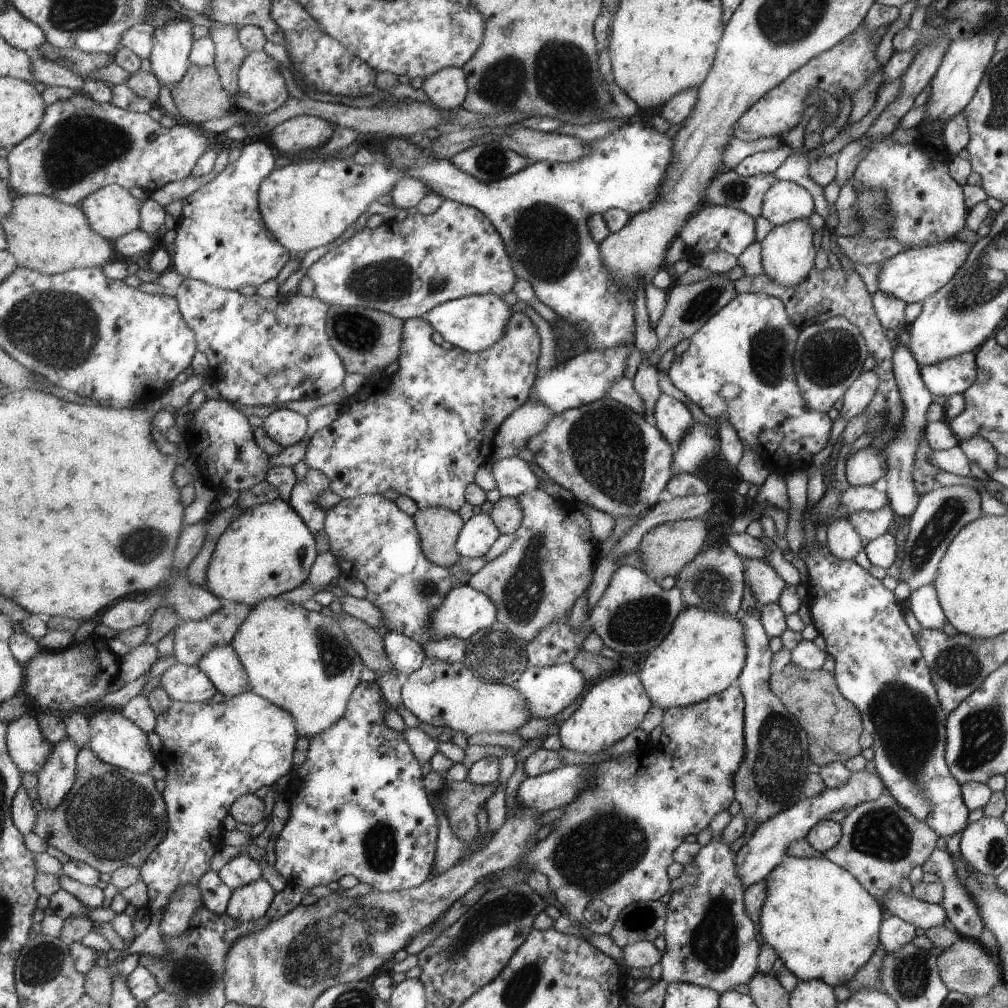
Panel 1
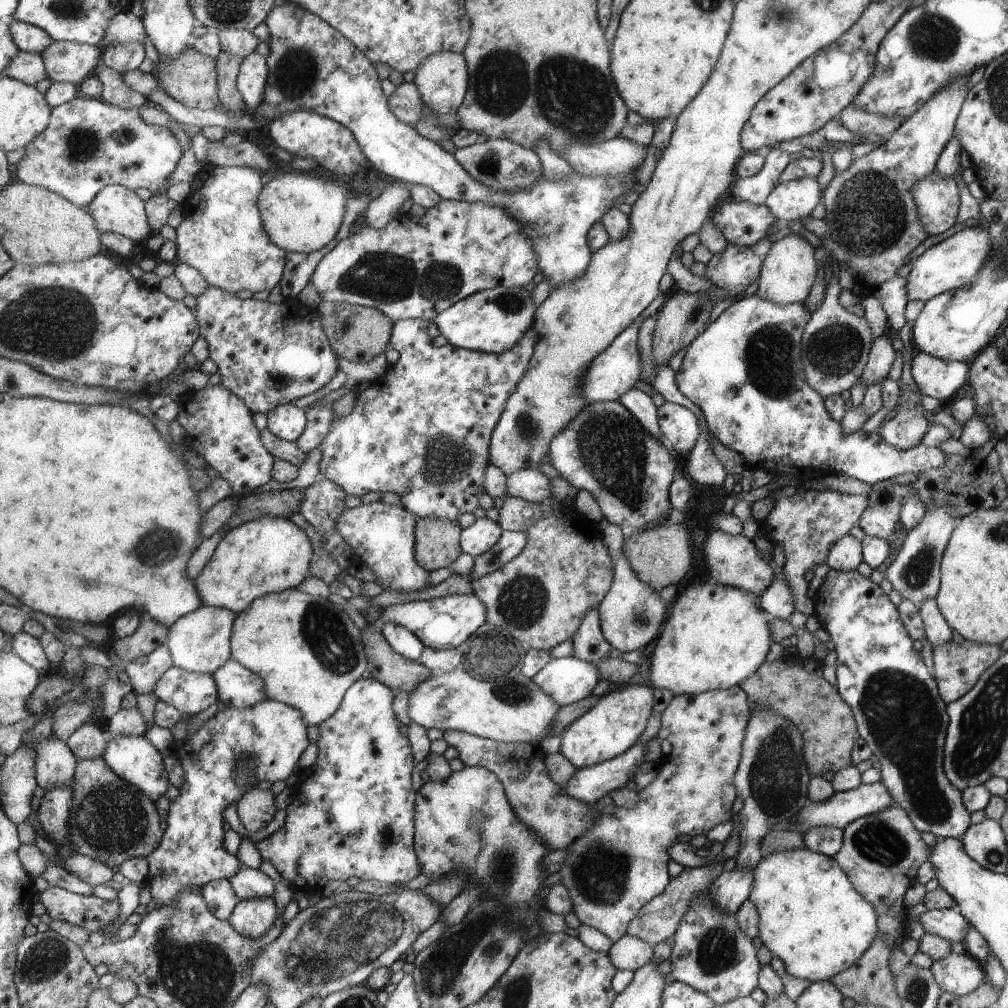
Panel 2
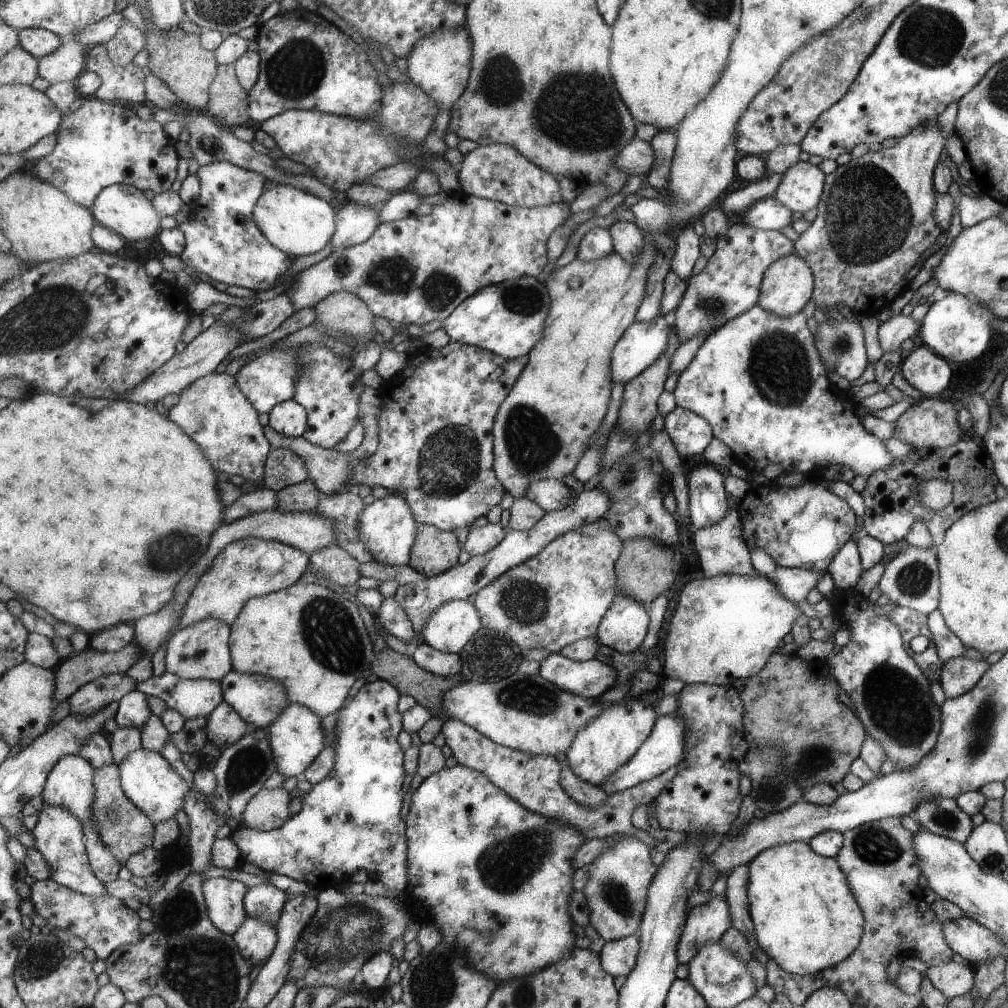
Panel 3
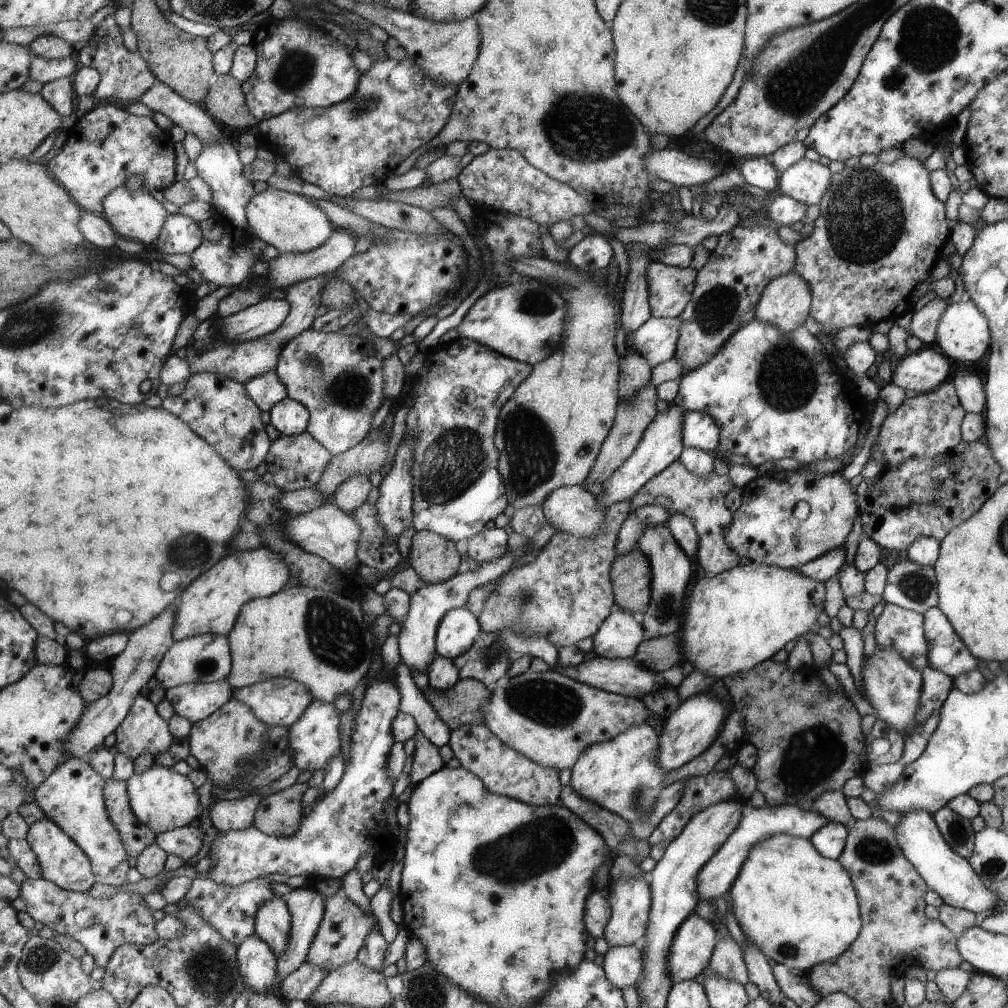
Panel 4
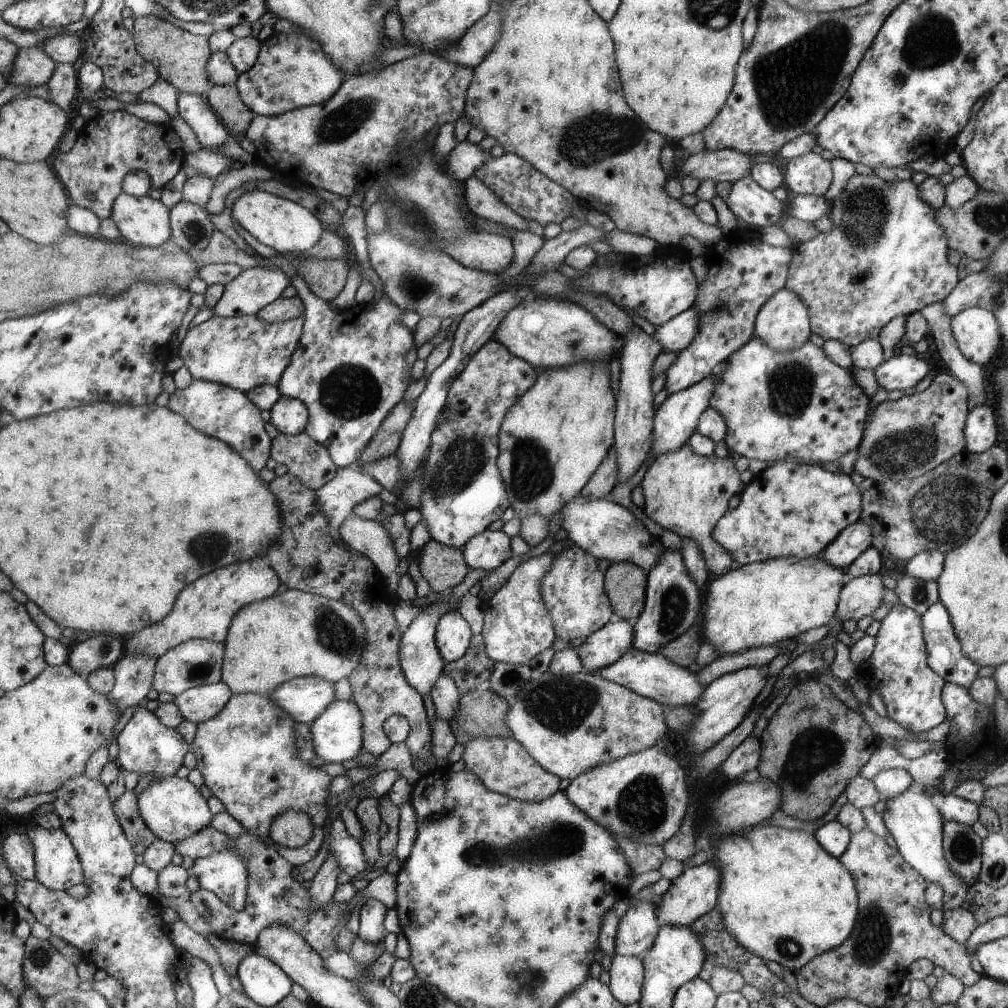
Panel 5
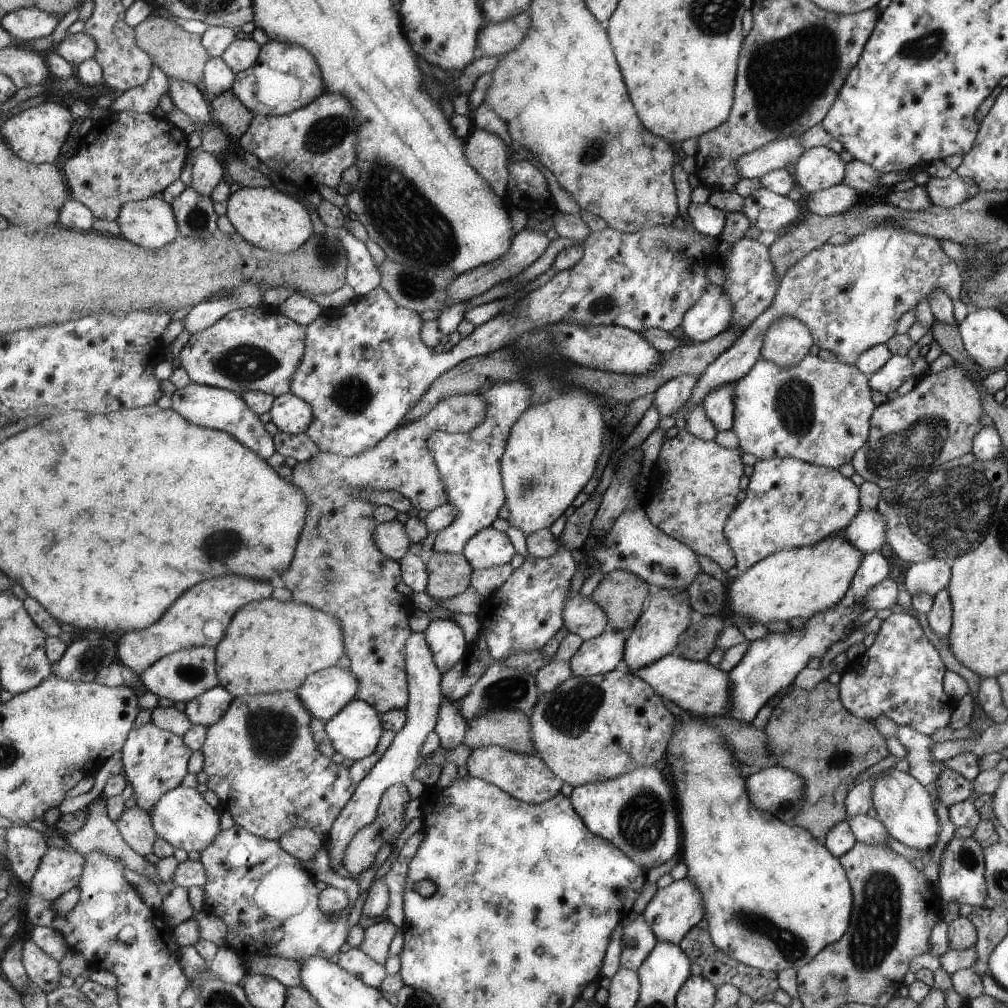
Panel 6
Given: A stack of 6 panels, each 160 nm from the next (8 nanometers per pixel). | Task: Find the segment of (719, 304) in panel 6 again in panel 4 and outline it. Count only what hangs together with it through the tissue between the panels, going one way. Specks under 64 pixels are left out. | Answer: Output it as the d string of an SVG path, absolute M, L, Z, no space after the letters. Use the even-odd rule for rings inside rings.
M649 317L634 333L622 337L622 345L637 351L653 368L674 356L679 317Z

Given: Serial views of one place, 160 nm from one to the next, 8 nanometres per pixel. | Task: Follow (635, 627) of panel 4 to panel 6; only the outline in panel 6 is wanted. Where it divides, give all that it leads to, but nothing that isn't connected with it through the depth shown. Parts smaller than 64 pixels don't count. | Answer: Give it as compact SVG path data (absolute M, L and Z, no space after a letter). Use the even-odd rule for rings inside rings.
M608 628L582 644L580 651L570 660L572 673L590 677L609 672L621 666L623 652L624 640L619 631Z

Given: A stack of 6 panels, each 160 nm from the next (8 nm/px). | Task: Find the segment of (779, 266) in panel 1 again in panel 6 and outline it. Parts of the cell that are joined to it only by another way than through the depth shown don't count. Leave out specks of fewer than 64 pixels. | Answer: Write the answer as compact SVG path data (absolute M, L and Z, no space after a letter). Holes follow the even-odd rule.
M795 317L772 320L764 334L760 357L781 367L795 367L811 348L807 326Z

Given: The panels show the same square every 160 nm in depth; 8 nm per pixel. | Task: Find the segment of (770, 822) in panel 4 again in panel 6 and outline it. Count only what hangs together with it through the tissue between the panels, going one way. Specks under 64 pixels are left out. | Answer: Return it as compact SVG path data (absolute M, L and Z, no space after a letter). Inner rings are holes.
M684 877L657 889L641 914L645 922L651 926L657 941L677 945L704 918L703 896L696 885Z

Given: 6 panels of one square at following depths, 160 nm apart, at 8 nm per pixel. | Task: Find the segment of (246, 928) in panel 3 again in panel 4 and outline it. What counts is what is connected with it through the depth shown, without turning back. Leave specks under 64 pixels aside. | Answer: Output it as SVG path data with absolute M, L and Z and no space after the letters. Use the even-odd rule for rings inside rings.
M256 932L238 946L238 963L246 986L255 993L273 993L278 985L283 984L279 980L276 952Z

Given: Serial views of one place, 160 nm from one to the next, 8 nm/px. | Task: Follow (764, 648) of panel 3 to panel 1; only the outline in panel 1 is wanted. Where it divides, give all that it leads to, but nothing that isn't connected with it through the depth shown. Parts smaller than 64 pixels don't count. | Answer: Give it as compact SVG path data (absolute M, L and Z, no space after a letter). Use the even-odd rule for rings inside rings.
M686 607L676 616L668 635L648 652L640 667L639 677L652 706L658 706L663 711L669 707L687 707L688 704L700 703L708 696L724 691L729 685L734 684L744 668L746 658L744 625L739 616L697 607Z

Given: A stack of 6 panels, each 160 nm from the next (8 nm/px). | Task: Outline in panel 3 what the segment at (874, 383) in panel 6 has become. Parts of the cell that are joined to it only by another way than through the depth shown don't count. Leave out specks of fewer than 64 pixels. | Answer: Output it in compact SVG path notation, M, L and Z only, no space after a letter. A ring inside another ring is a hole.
M923 344L905 354L899 370L903 378L925 397L939 395L951 380L949 362Z

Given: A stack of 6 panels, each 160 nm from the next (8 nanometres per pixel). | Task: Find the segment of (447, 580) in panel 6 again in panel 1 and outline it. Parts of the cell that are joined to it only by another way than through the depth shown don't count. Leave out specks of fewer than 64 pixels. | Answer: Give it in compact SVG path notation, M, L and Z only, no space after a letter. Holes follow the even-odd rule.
M445 507L419 508L414 519L428 559L448 569L455 566L462 557L456 544L466 523L461 514Z

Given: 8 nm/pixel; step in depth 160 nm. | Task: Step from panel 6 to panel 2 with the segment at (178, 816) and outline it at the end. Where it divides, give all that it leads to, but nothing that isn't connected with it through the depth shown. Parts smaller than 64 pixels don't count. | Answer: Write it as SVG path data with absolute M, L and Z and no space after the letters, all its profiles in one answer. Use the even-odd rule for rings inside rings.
M110 735L108 747L103 758L109 763L109 766L126 781L139 787L144 793L152 798L153 801L159 800L167 790L171 788L169 783L169 760L155 748L151 741L143 736L131 735Z

